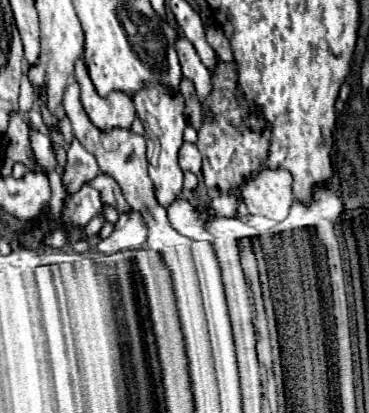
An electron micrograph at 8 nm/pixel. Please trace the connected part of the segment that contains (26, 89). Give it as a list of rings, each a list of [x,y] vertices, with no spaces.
[[[24,65],[24,75],[22,76],[22,85],[20,85],[20,109],[28,111],[36,101],[36,91],[28,78],[28,67]]]

